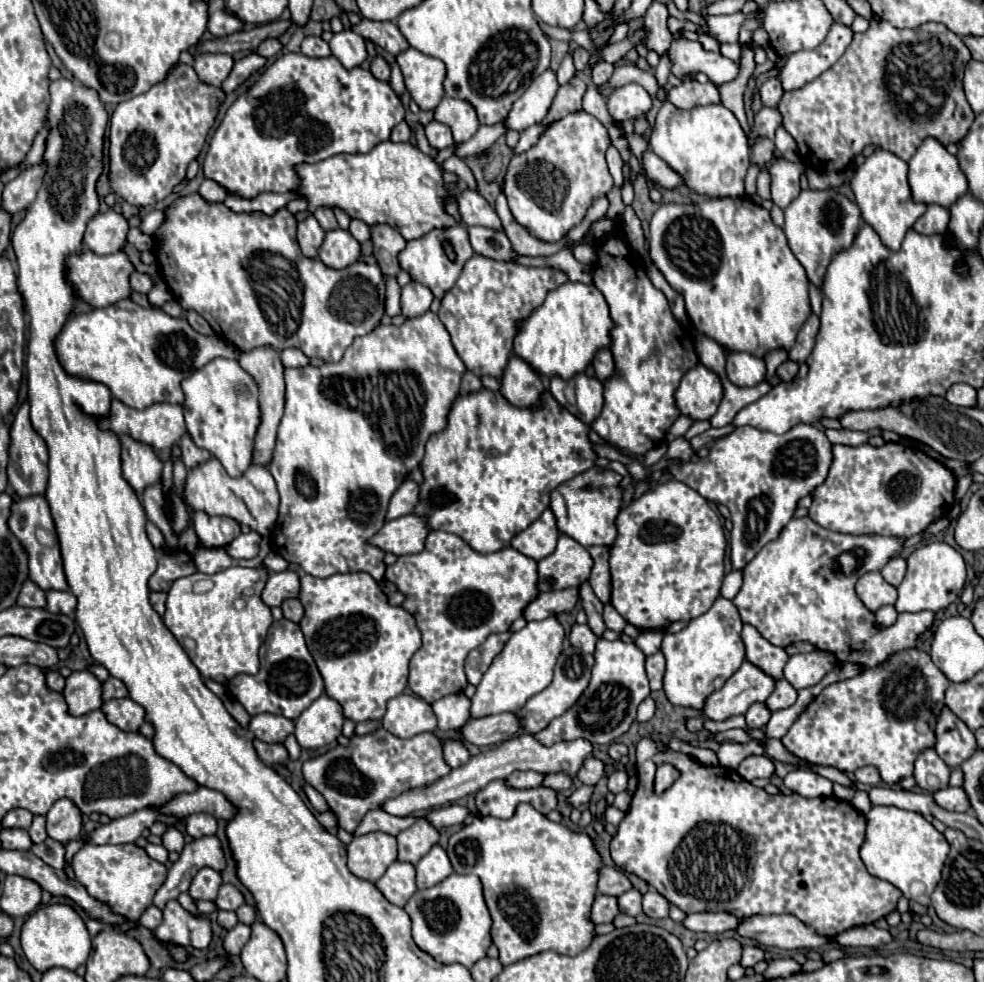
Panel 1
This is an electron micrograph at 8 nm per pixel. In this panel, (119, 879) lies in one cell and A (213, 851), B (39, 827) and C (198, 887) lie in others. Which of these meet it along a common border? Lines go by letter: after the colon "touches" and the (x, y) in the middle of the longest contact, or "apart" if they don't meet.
A: touches (160, 886)
B: apart
C: apart

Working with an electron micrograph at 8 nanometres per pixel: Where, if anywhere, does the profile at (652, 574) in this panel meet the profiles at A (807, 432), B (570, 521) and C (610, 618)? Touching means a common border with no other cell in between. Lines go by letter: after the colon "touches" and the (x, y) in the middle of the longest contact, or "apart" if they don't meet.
A: touches (690, 487)
B: touches (616, 526)
C: touches (618, 612)

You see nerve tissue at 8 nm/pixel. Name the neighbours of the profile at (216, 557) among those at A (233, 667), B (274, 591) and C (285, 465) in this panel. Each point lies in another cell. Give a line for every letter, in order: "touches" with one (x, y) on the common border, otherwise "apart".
A: touches (215, 572)
B: apart
C: apart

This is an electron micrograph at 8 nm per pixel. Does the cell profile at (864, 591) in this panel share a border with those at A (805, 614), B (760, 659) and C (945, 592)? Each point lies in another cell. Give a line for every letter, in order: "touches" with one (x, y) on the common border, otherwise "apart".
A: touches (857, 594)
B: apart
C: touches (897, 596)

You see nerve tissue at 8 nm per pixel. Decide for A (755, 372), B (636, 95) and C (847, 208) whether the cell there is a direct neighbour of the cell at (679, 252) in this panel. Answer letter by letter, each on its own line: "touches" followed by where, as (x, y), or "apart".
A: touches (746, 352)
B: apart
C: touches (795, 256)

